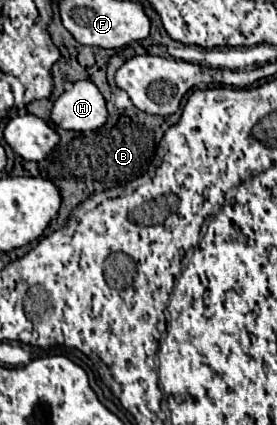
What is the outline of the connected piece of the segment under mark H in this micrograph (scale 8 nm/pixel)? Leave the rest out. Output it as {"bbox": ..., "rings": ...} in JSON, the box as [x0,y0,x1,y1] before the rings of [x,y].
{"bbox":[52,81,106,131],"rings":[[[76,81],[52,107],[52,121],[62,129],[92,131],[102,127],[106,119],[106,99],[92,81]]]}

